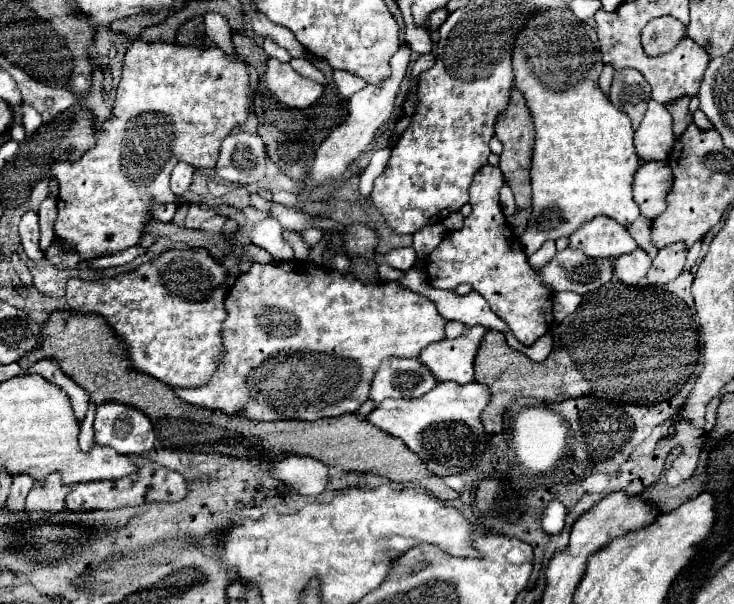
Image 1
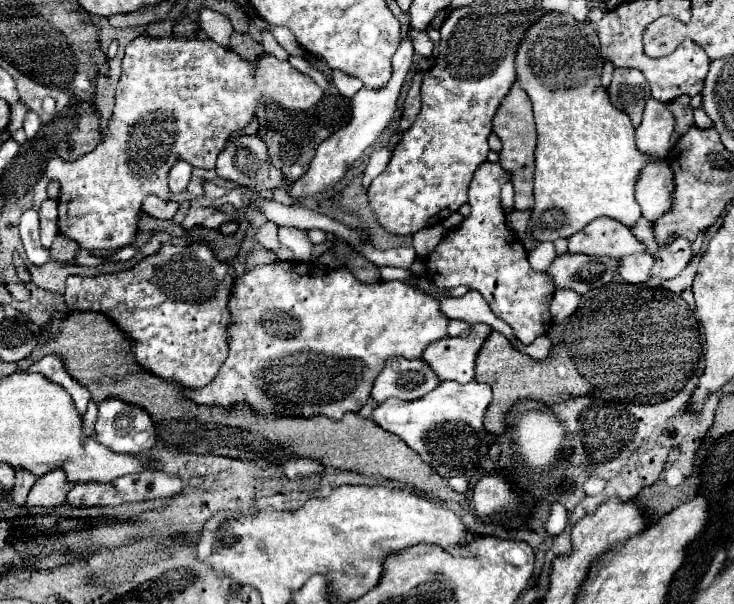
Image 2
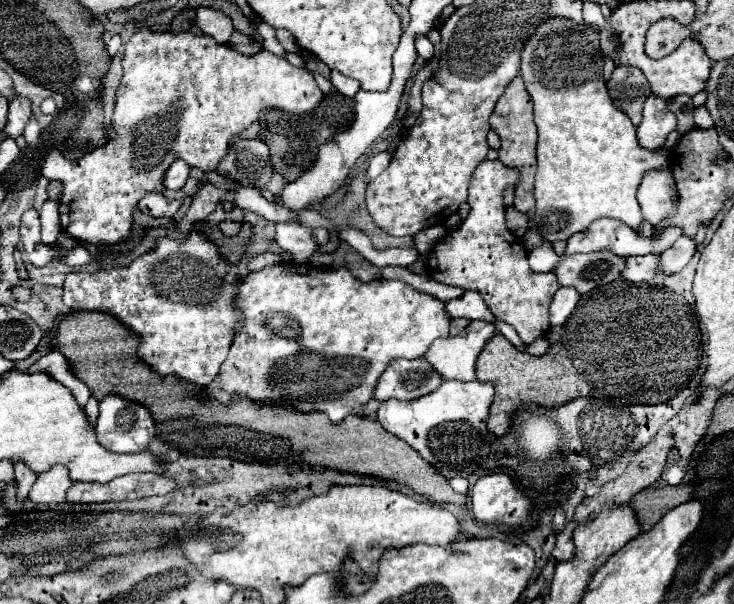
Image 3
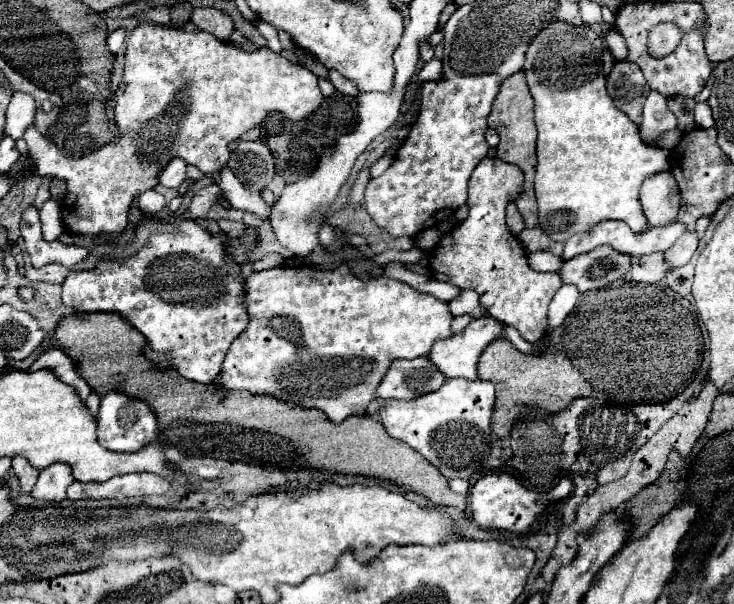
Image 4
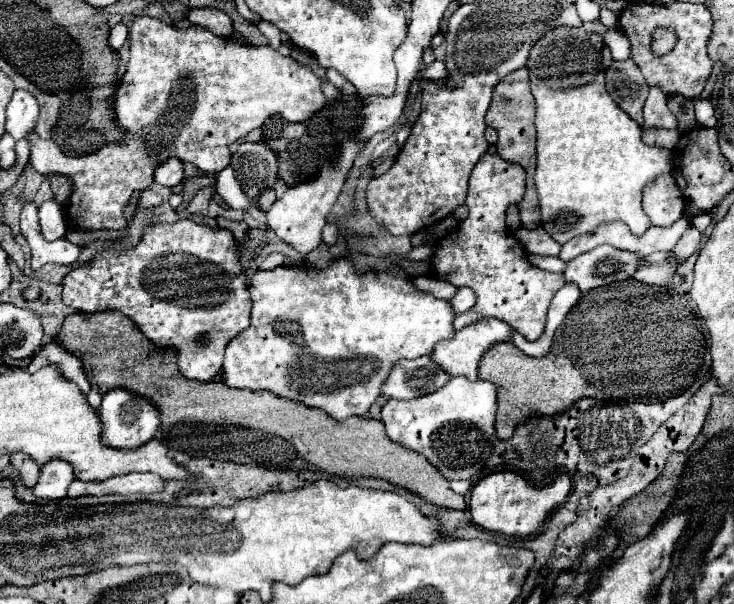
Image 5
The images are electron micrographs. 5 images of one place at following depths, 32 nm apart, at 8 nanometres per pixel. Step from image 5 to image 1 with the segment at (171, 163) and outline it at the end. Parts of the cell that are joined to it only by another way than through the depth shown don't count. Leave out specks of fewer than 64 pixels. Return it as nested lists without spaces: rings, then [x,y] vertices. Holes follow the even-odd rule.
[[[184,162],[176,164],[176,168],[172,172],[172,180],[170,180],[172,192],[176,196],[184,194],[190,188],[190,184],[192,184],[192,176],[194,176],[194,168],[190,164],[184,164]]]

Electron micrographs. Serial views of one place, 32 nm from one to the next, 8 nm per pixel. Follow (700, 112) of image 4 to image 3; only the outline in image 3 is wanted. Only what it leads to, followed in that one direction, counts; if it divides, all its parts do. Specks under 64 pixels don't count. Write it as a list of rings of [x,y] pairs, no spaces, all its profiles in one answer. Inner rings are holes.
[[[698,106],[694,110],[694,120],[696,120],[696,126],[700,126],[700,128],[712,128],[714,126],[714,122],[712,122],[708,110],[704,110],[704,106]]]

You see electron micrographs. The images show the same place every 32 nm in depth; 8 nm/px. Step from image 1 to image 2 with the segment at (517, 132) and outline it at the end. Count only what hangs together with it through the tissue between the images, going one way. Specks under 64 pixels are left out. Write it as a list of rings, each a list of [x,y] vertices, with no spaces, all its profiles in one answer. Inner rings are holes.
[[[512,84],[506,100],[500,106],[500,112],[494,116],[494,134],[502,140],[500,152],[500,166],[512,176],[512,186],[516,194],[516,210],[532,210],[534,196],[532,196],[532,176],[534,176],[534,146],[536,146],[536,128],[532,118],[532,106],[526,92],[520,84]]]

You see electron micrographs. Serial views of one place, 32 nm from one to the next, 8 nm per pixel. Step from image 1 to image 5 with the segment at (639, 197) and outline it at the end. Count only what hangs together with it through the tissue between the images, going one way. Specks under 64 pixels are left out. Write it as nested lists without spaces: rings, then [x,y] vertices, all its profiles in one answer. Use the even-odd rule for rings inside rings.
[[[672,174],[658,176],[644,186],[642,206],[652,226],[670,226],[684,212],[684,198]]]

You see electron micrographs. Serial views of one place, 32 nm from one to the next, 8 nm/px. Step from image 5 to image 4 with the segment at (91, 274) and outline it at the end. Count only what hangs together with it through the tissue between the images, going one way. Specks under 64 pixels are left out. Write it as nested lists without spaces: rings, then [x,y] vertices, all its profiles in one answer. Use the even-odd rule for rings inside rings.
[[[182,220],[174,226],[174,232],[152,234],[150,242],[126,262],[102,260],[92,272],[70,272],[66,284],[62,284],[62,302],[82,312],[116,312],[124,316],[138,332],[144,334],[146,346],[142,354],[162,370],[174,368],[182,378],[200,384],[210,384],[220,374],[224,356],[232,340],[248,326],[248,314],[244,308],[242,276],[228,276],[226,268],[234,268],[238,274],[238,264],[226,254],[222,236],[212,236],[192,220]]]

